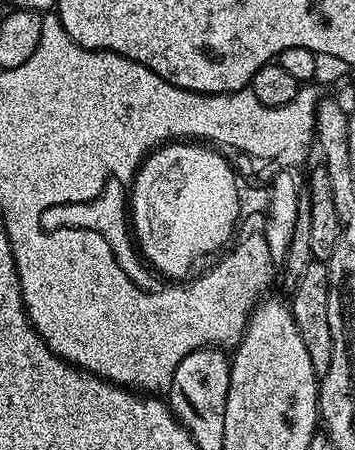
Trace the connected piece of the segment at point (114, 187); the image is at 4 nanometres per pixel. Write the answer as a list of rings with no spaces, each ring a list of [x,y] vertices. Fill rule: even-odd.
[[[112,178],[104,185],[104,189],[95,199],[83,203],[61,203],[44,209],[42,214],[42,228],[45,231],[88,231],[104,237],[108,241],[108,249],[116,257],[120,269],[141,291],[155,290],[156,283],[150,276],[151,268],[140,258],[136,250],[135,240],[132,238],[132,227],[128,222],[128,191],[123,180]]]

